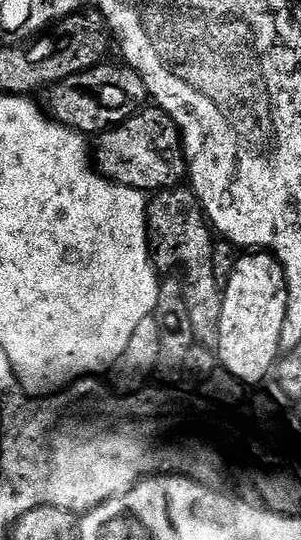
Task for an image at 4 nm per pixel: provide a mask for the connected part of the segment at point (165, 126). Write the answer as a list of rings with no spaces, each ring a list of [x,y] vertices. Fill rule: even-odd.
[[[144,107],[124,124],[106,130],[99,139],[98,168],[114,180],[132,188],[162,191],[178,186],[182,182],[179,180],[188,176],[187,157],[183,153],[183,134],[164,109]]]

